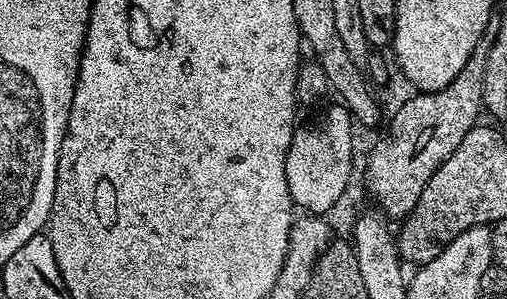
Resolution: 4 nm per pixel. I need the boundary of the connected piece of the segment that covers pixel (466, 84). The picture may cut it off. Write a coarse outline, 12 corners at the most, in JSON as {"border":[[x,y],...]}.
{"border":[[488,38],[413,93],[370,149],[375,207],[404,220],[478,126]]}

